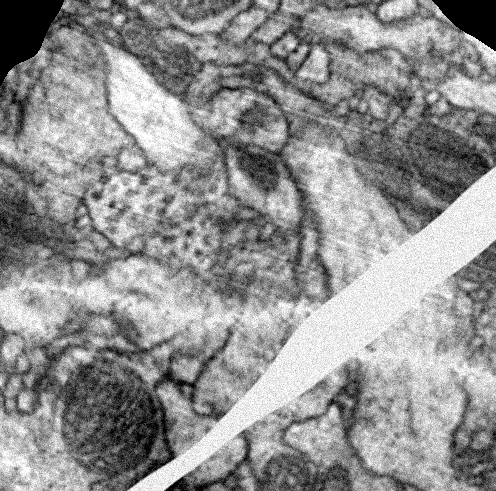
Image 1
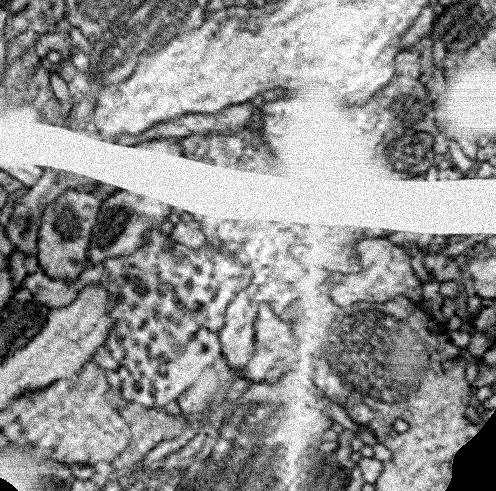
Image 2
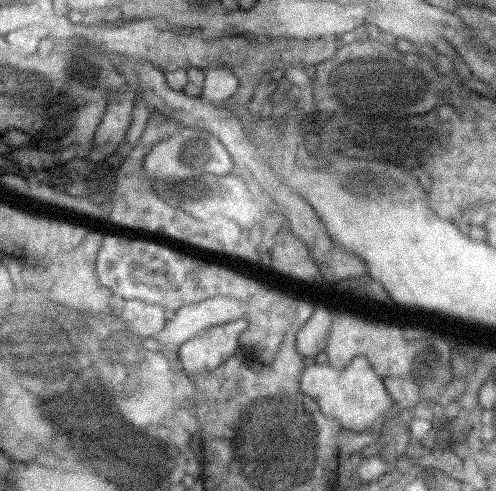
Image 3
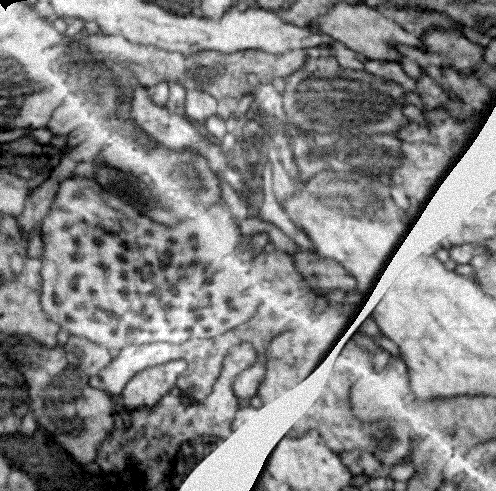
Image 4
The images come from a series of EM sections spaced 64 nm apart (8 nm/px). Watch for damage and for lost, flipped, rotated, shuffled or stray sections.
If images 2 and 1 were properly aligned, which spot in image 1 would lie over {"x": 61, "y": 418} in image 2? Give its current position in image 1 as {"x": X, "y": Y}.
{"x": 65, "y": 98}

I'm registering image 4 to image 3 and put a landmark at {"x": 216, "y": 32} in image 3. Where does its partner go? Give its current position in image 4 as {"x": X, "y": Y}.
{"x": 191, "y": 45}

